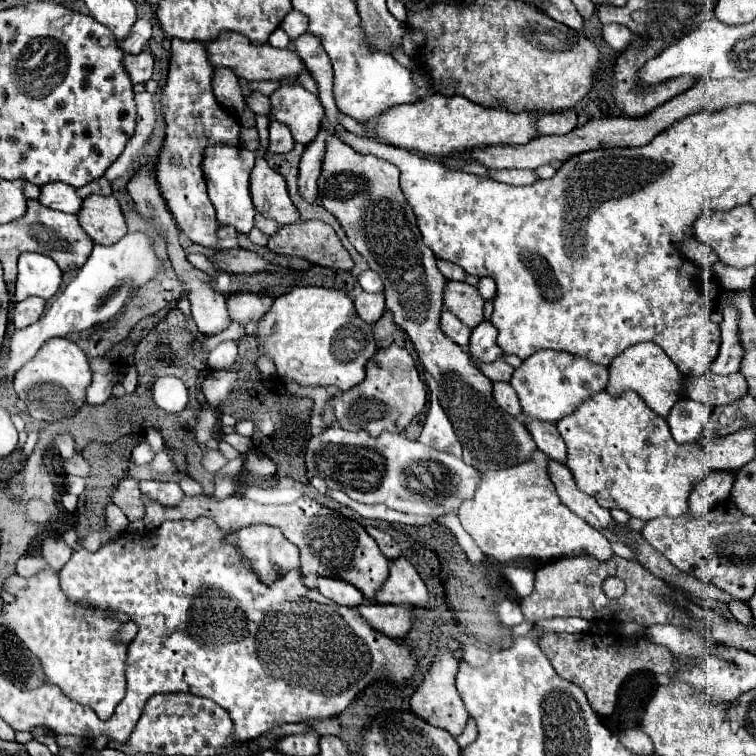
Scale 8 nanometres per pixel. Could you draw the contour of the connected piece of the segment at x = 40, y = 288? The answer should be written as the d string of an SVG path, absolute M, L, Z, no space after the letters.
M26 252L18 258L18 280L14 300L22 302L30 296L52 298L62 284L62 270L58 264L42 254Z

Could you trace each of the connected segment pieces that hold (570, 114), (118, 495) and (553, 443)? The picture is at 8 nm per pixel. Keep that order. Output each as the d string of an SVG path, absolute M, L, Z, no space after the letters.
M564 110L556 114L544 114L542 118L538 118L536 128L540 136L548 136L548 134L568 134L572 128L576 128L576 124L578 124L576 112Z
M124 478L112 492L112 502L128 516L130 522L144 518L144 504L140 502L140 488L136 480Z
M524 418L522 420L526 430L530 432L532 440L536 442L536 446L550 456L552 460L558 462L566 462L566 444L556 428L556 424L544 424L544 422L536 422L536 418Z

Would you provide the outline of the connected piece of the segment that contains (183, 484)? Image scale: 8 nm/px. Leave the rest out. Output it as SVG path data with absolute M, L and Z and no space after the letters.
M176 470L176 476L178 476L178 484L180 484L180 488L184 490L184 494L188 494L188 496L198 496L198 494L202 494L200 484L198 484L196 480L192 480L188 474L182 474L182 472Z

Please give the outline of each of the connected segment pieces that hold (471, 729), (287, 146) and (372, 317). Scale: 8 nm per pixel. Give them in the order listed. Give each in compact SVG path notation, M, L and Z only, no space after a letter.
M470 718L470 720L468 720L468 724L466 724L466 728L464 728L464 732L456 738L456 742L460 744L460 748L466 748L468 744L472 744L472 742L476 740L476 736L478 736L476 722L474 722L474 718Z
M272 122L270 124L270 138L268 138L268 150L270 154L286 154L294 148L294 140L290 130L280 124L280 122Z
M360 292L354 298L354 306L356 312L360 314L360 318L368 324L376 324L380 320L380 316L384 314L384 294L368 294L368 292Z

